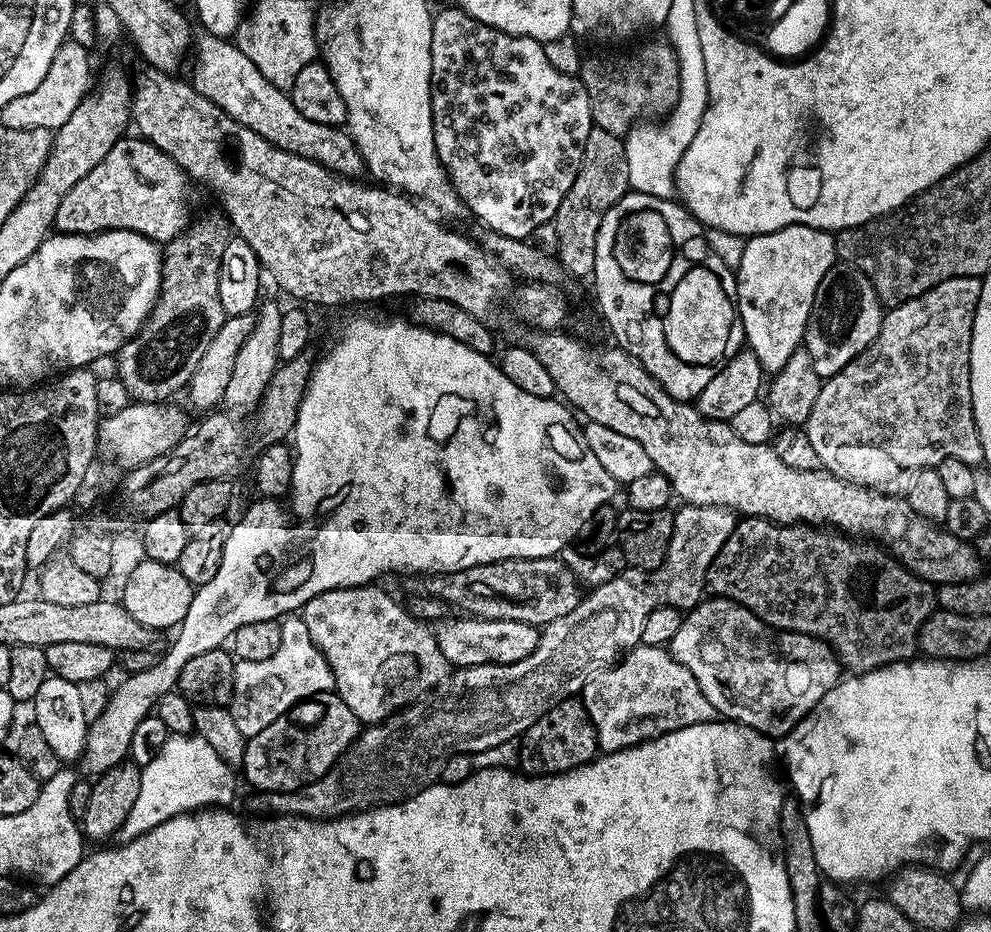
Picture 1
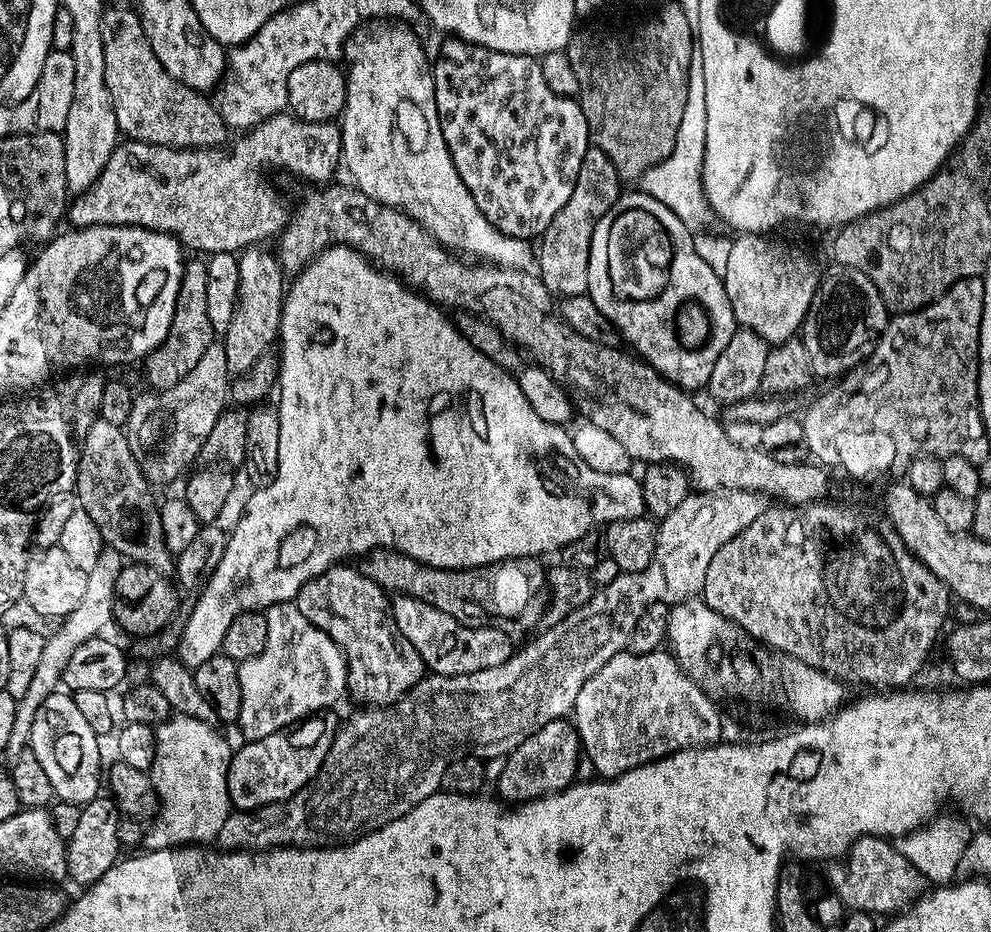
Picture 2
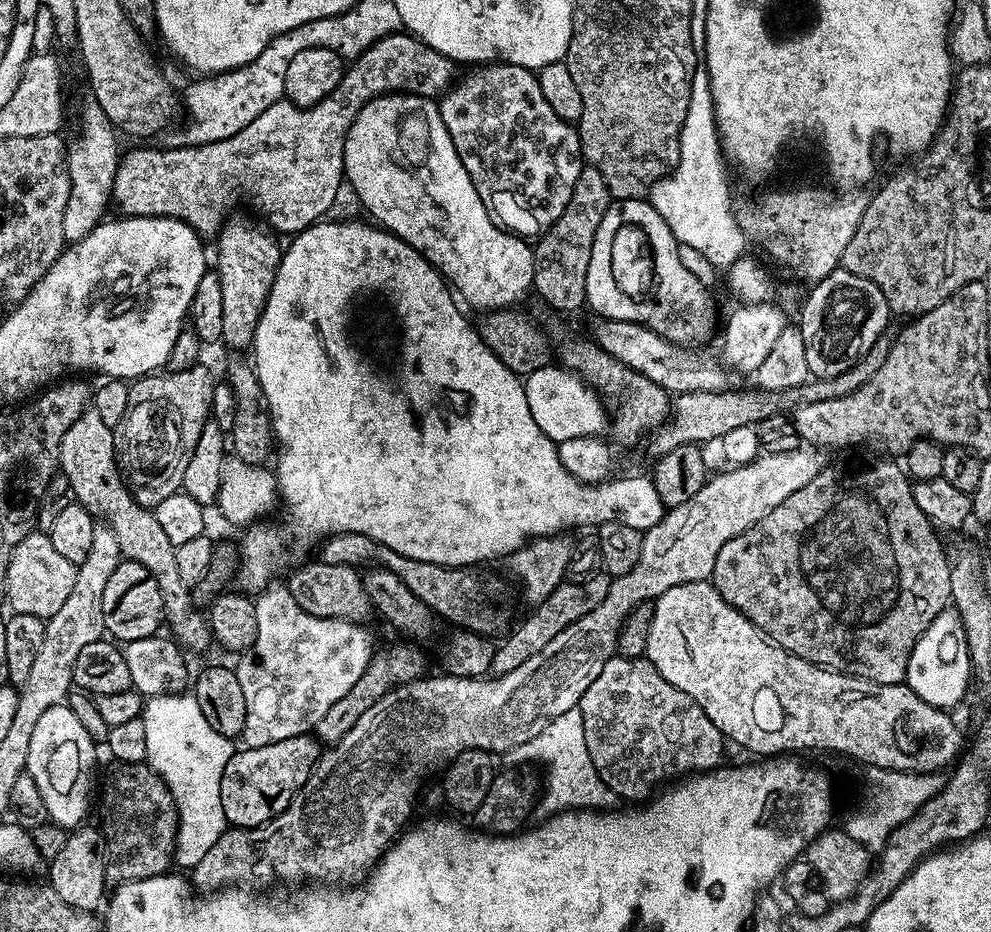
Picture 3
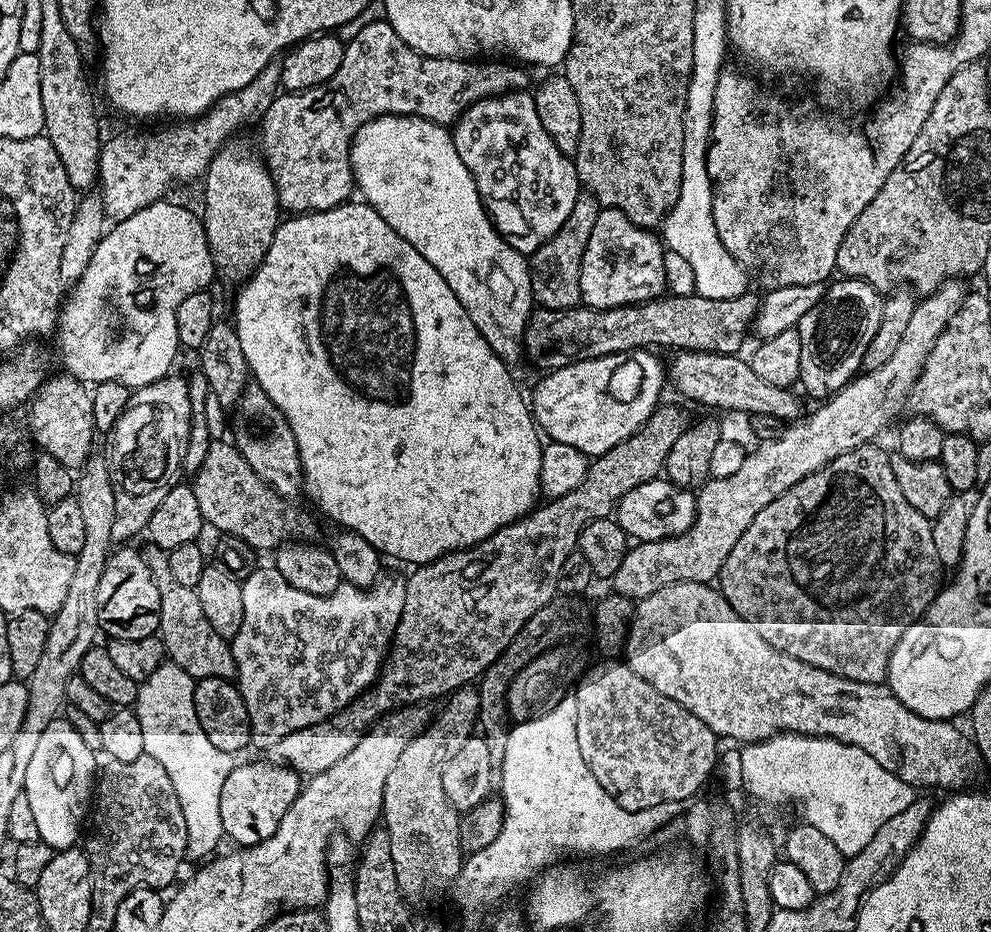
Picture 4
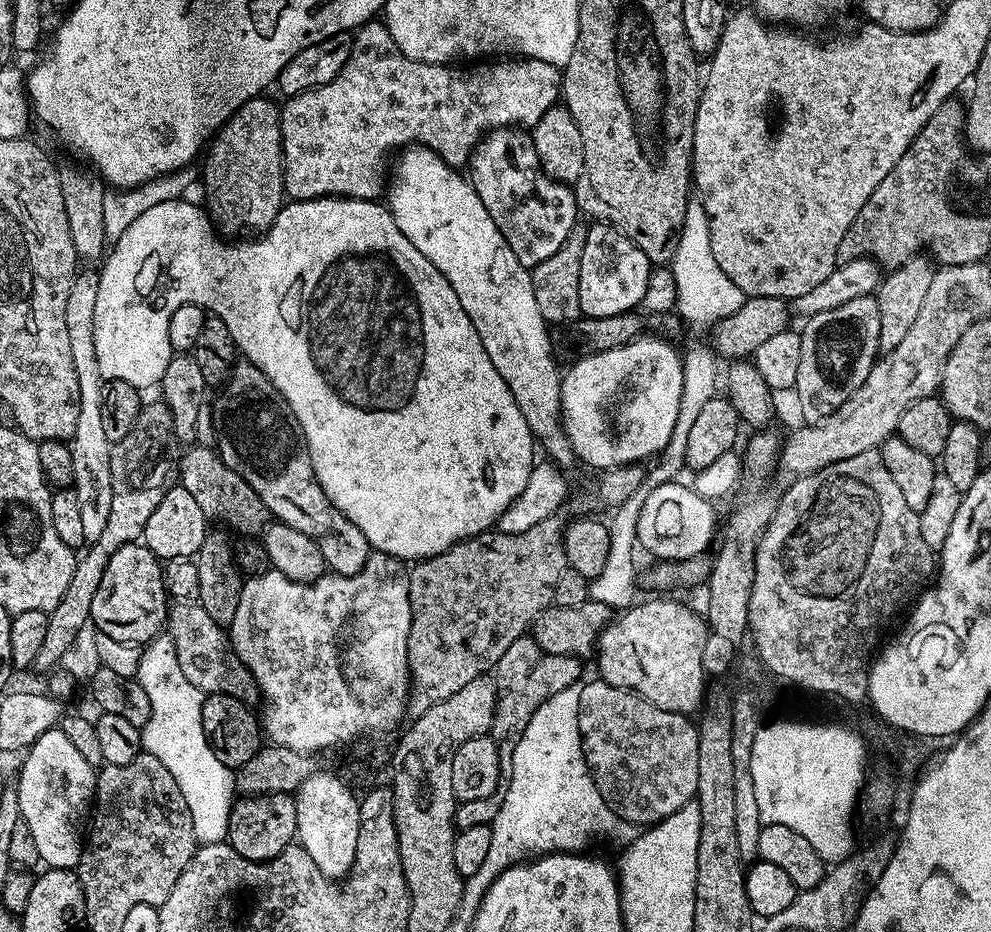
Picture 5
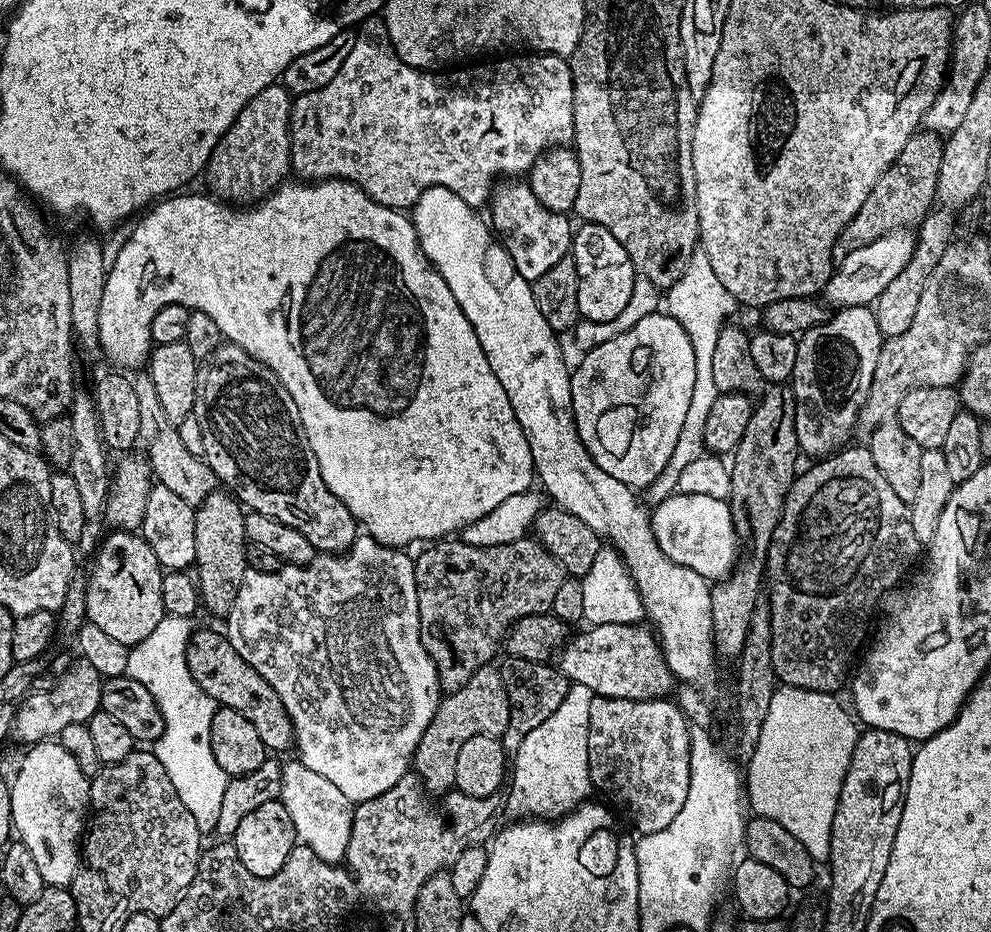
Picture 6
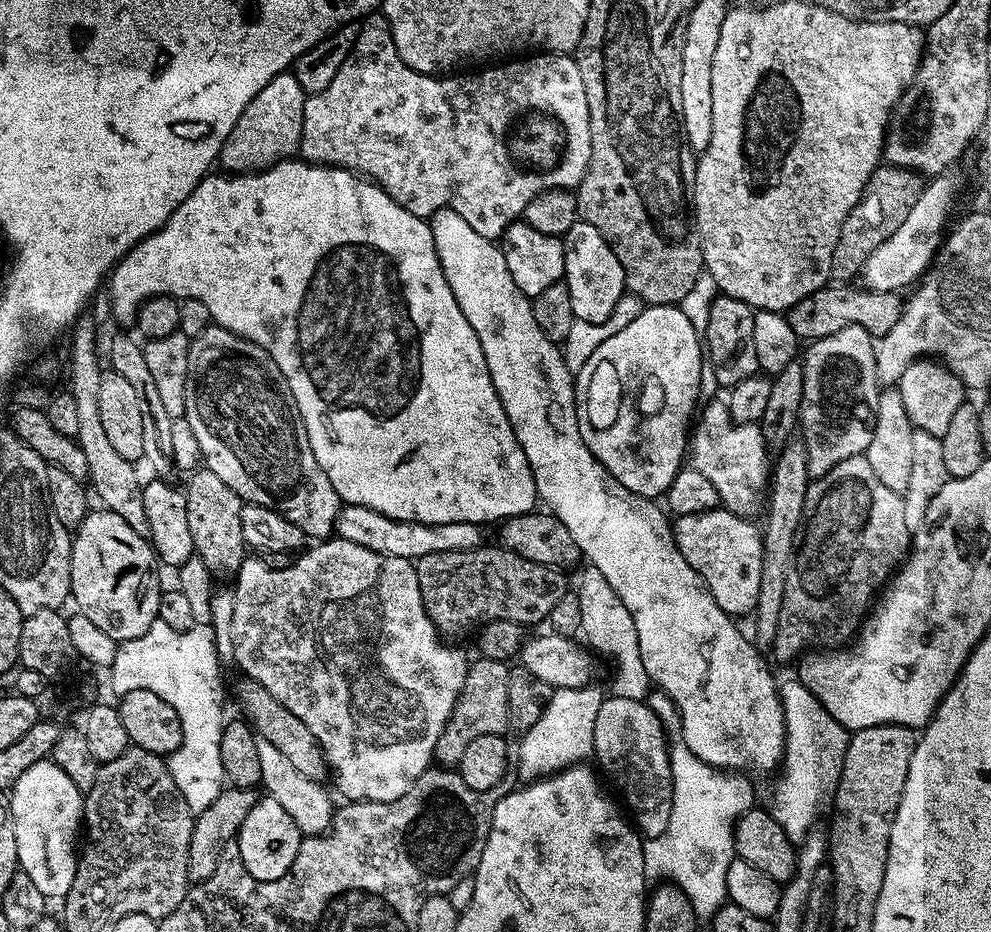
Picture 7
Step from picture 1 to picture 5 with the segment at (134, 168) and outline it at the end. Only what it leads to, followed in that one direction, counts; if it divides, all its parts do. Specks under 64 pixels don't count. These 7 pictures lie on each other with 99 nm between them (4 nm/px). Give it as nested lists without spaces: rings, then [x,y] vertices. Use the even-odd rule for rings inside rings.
[[[369,22],[363,25],[355,33],[346,66],[338,70],[333,80],[283,101],[280,133],[284,147],[285,193],[292,200],[348,196],[352,200],[379,201],[386,192],[386,177],[390,172],[388,155],[392,151],[419,146],[434,150],[450,165],[467,165],[472,149],[480,143],[485,132],[493,128],[534,125],[561,99],[562,72],[555,64],[527,58],[500,58],[481,64],[484,65],[480,72],[467,72],[464,68],[456,68],[460,66],[411,60],[398,50],[387,24]]]

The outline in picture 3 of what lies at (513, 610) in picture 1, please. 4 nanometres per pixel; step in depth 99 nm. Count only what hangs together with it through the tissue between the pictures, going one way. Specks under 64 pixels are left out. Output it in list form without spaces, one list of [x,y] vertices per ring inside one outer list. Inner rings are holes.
[[[334,532],[321,544],[324,545],[320,548],[319,563],[350,566],[357,570],[365,566],[389,568],[394,574],[398,574],[398,578],[402,578],[402,582],[406,582],[406,590],[410,590],[414,598],[421,600],[429,612],[437,617],[445,616],[450,623],[456,624],[452,626],[459,626],[461,629],[487,637],[492,634],[491,630],[494,628],[500,630],[509,627],[508,612],[500,601],[504,588],[492,576],[479,576],[476,573],[479,571],[476,570],[418,562],[414,558],[406,558],[390,550],[390,546],[382,546],[382,542],[374,542],[374,538],[366,538],[366,534]]]

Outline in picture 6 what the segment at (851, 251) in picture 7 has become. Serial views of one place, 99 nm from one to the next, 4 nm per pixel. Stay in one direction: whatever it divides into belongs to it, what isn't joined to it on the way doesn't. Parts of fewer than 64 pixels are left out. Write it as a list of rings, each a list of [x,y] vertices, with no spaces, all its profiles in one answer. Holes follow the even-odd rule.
[[[927,130],[919,131],[912,136],[898,154],[894,163],[878,178],[874,190],[862,202],[862,210],[840,232],[838,242],[832,251],[833,261],[839,262],[846,258],[852,250],[862,246],[870,246],[878,238],[890,234],[899,228],[919,225],[924,216],[932,208],[938,182],[938,166],[944,153],[941,137]]]

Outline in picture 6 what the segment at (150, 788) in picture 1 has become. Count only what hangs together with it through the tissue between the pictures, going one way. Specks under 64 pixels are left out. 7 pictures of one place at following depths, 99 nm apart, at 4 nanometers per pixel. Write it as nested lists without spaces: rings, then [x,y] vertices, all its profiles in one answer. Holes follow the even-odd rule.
[[[165,615],[142,642],[131,645],[128,649],[127,676],[134,682],[142,682],[146,690],[158,702],[158,710],[164,719],[164,729],[154,741],[154,751],[158,762],[166,766],[182,806],[194,814],[201,833],[208,834],[215,829],[218,809],[222,806],[222,794],[230,777],[214,762],[214,750],[210,750],[210,722],[218,707],[216,701],[204,693],[202,686],[194,682],[186,662],[188,641],[194,631],[193,621],[187,616]]]

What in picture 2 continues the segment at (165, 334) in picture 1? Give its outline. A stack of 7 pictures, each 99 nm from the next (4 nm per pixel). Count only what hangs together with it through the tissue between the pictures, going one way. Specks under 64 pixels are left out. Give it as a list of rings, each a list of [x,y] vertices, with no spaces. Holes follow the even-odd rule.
[[[189,259],[184,266],[184,277],[180,283],[180,293],[174,310],[174,318],[170,322],[170,330],[164,341],[142,361],[144,376],[152,383],[149,385],[156,390],[167,388],[168,385],[176,384],[182,378],[186,378],[186,374],[194,370],[194,366],[198,366],[198,358],[202,358],[202,354],[206,354],[206,350],[214,343],[210,314],[206,312],[208,265],[203,259],[192,259]]]

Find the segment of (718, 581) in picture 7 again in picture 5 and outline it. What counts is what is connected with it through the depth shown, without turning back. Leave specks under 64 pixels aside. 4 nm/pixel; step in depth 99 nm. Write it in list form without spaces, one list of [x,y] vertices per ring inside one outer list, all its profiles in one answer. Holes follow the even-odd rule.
[[[680,483],[658,486],[658,490],[654,490],[646,502],[642,502],[642,510],[638,514],[636,538],[639,547],[656,556],[652,558],[657,561],[689,560],[705,555],[712,544],[712,535],[718,532],[713,501],[700,496],[687,483]]]

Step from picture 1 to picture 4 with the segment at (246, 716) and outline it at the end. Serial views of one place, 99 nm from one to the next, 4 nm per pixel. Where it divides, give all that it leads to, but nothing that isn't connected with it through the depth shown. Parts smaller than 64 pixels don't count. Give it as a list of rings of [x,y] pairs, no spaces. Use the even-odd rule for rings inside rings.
[[[274,566],[257,567],[242,580],[242,626],[230,643],[236,663],[235,679],[246,702],[246,714],[250,714],[255,747],[266,750],[294,730],[321,724],[377,683],[392,646],[392,635],[402,618],[404,586],[401,577],[399,580],[384,574],[369,589],[342,582],[329,596],[315,596],[290,586]]]

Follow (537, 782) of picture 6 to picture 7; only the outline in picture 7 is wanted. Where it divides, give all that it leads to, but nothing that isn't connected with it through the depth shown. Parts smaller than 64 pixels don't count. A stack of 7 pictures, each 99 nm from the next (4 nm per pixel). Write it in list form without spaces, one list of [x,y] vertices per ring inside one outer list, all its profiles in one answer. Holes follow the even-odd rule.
[[[595,686],[578,689],[557,688],[551,693],[548,705],[541,717],[527,732],[519,737],[519,779],[524,782],[555,776],[564,769],[579,765],[593,755],[594,718],[598,718],[598,706],[602,706],[605,693]]]

